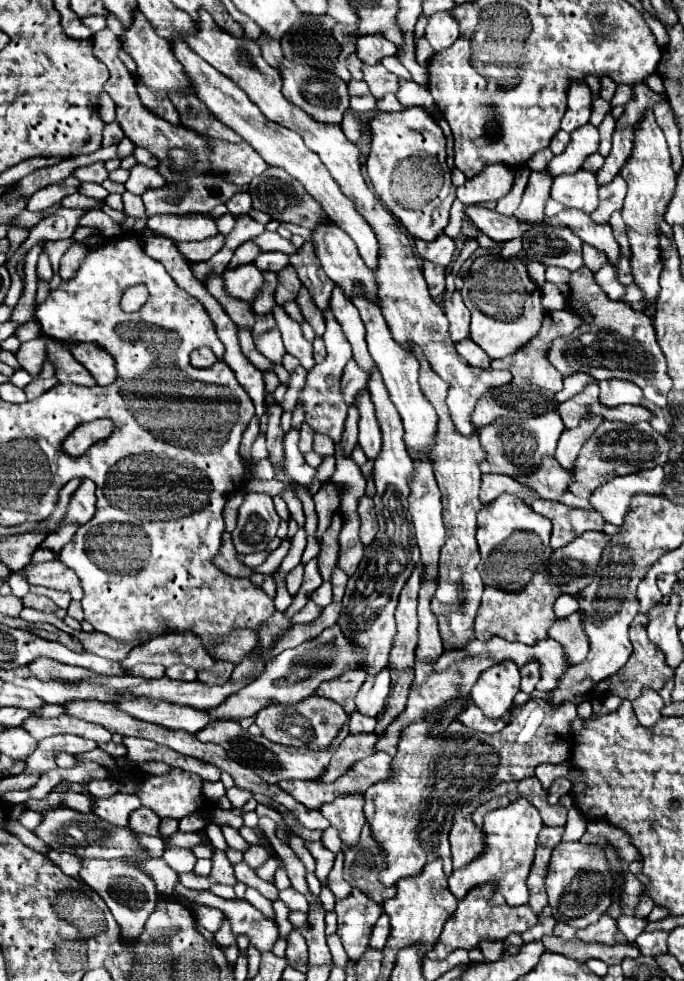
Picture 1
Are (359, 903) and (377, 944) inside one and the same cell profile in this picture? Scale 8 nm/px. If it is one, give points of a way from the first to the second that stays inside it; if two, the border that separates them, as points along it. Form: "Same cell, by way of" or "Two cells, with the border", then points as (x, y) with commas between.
Two cells, with the border (369, 947), (371, 929), (374, 927), (375, 921), (378, 921), (378, 918), (383, 913)

